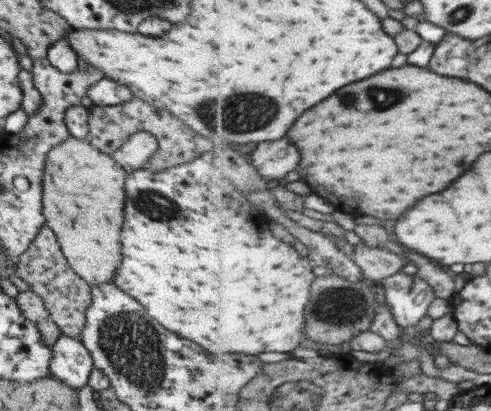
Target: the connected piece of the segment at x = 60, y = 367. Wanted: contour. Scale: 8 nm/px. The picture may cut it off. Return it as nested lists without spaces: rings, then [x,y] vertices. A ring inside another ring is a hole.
[[[66,336],[58,337],[51,346],[52,358],[49,364],[51,375],[74,390],[87,384],[93,371],[92,357],[80,340]]]

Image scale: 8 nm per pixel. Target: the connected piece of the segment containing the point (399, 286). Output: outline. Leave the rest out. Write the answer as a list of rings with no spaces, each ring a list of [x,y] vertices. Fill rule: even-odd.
[[[404,272],[385,278],[380,285],[383,298],[402,327],[413,327],[424,320],[438,299],[426,280]]]

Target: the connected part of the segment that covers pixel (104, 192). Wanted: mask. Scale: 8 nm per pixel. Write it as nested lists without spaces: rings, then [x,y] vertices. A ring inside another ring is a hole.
[[[70,135],[48,151],[43,173],[45,225],[56,235],[68,264],[90,286],[110,283],[120,266],[120,230],[124,224],[127,173],[111,155]]]

